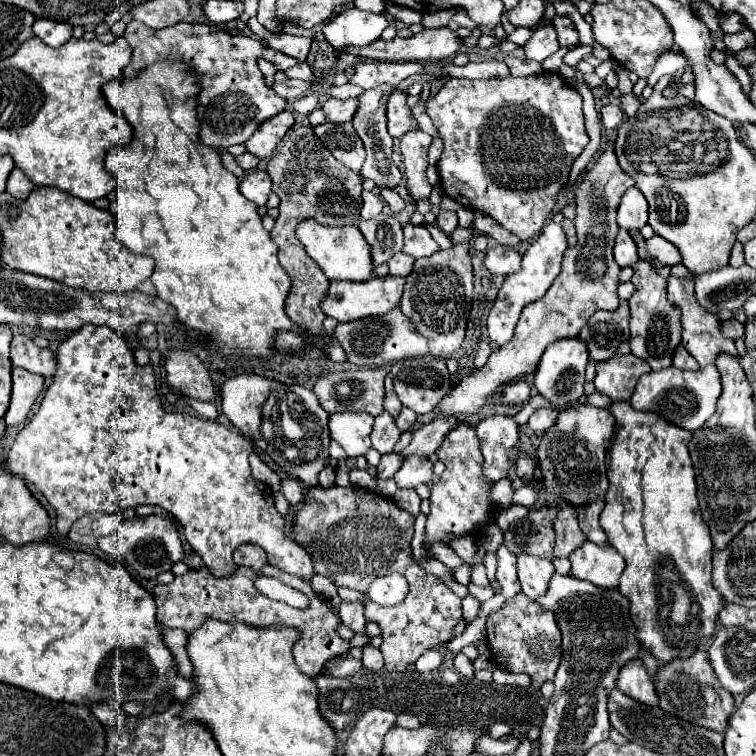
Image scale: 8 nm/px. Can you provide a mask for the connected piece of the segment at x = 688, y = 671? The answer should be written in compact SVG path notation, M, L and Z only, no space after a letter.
M697 651L697 655L685 661L675 661L659 667L657 677L653 681L659 695L659 707L663 711L669 711L671 715L677 715L685 721L697 723L717 733L725 731L727 719L735 709L735 699L729 691L721 687L721 683L717 683L717 675L709 663L707 651Z

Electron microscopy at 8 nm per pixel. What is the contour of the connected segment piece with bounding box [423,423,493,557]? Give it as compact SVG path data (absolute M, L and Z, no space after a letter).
M459 423L449 431L449 435L445 435L443 443L437 449L437 457L445 465L445 473L441 475L437 485L431 485L431 513L427 517L427 539L423 543L427 557L431 557L427 551L427 545L431 541L447 543L447 533L473 533L493 521L493 503L489 501L491 487L481 475L483 459L475 429L467 423Z

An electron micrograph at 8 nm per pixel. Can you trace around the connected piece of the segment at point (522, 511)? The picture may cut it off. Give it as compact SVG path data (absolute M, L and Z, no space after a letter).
M513 505L511 509L507 509L507 511L497 519L497 525L505 531L513 521L517 521L517 519L525 519L527 513L529 513L529 511L527 511L525 507L517 507L517 505Z

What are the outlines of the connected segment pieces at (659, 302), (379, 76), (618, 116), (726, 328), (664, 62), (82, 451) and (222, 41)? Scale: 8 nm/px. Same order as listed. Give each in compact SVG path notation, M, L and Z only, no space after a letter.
M635 261L633 265L633 285L637 287L635 295L629 299L631 305L631 353L645 359L651 369L665 369L671 367L671 357L675 347L679 345L681 337L681 313L673 307L665 295L665 279L655 271L649 261Z
M367 61L367 63L357 63L353 65L355 73L349 79L349 83L361 87L361 89L371 89L381 83L389 83L391 87L397 87L403 79L411 75L421 75L425 73L423 63L383 63L383 61Z
M603 105L601 107L601 123L605 125L605 129L615 129L619 127L619 123L623 121L623 109L619 105Z
M737 319L723 321L721 331L723 331L723 335L725 335L725 337L729 337L729 339L743 339L743 337L745 337L745 325L743 325L743 323L739 323Z
M669 53L669 55L665 55L665 59L659 59L659 61L657 61L657 67L655 67L653 73L649 75L647 83L653 87L663 75L671 75L671 73L675 73L675 71L681 69L681 67L685 67L685 57L683 57L683 55Z
M81 327L81 331L75 331L59 345L57 361L59 369L39 411L17 435L7 457L7 467L13 475L31 481L45 495L57 511L57 531L61 535L67 535L69 527L87 513L117 513L129 507L153 505L177 517L187 543L217 577L231 575L237 569L231 553L243 543L261 545L269 555L269 563L285 573L307 581L315 575L311 555L285 535L285 519L273 505L273 491L263 489L251 475L249 455L253 453L253 445L249 439L217 421L165 411L155 389L151 365L135 365L133 351L125 339L109 331L109 327Z
M131 21L123 37L133 49L131 63L123 71L127 77L133 77L149 63L167 57L183 57L197 69L197 73L201 73L201 93L197 95L197 111L201 119L199 139L207 147L227 149L231 145L245 143L265 119L281 113L287 107L287 101L265 85L265 77L257 67L257 57L269 51L257 39L249 39L245 35L231 35L213 25L199 23L177 23L173 27L153 31L141 21Z

